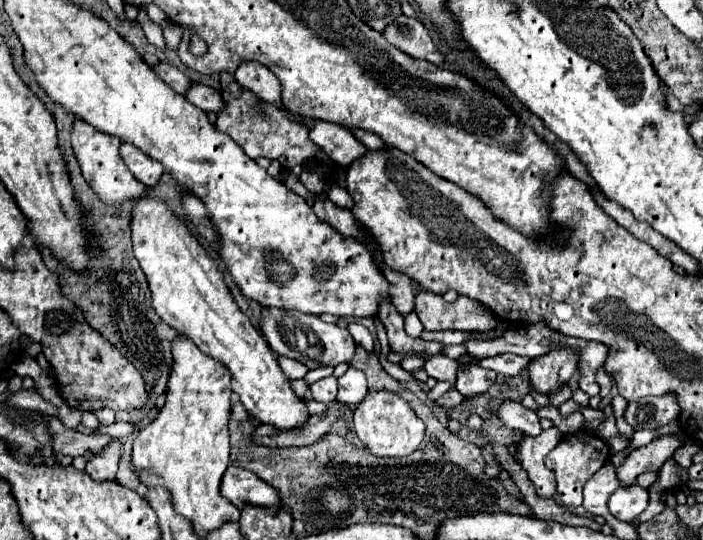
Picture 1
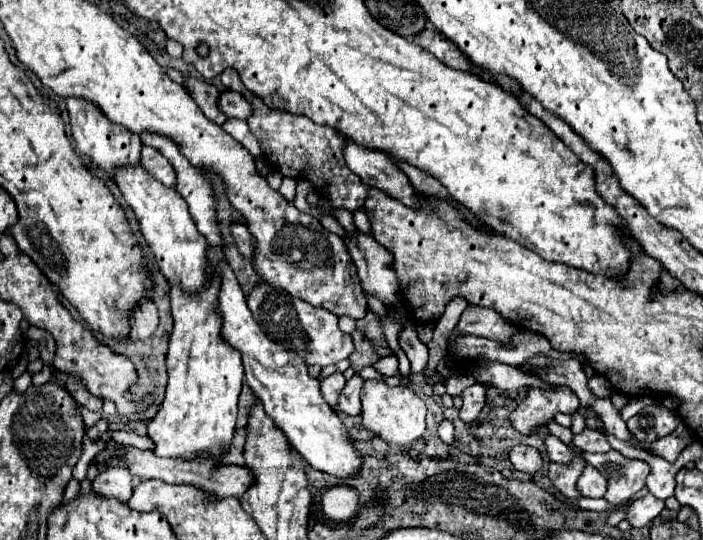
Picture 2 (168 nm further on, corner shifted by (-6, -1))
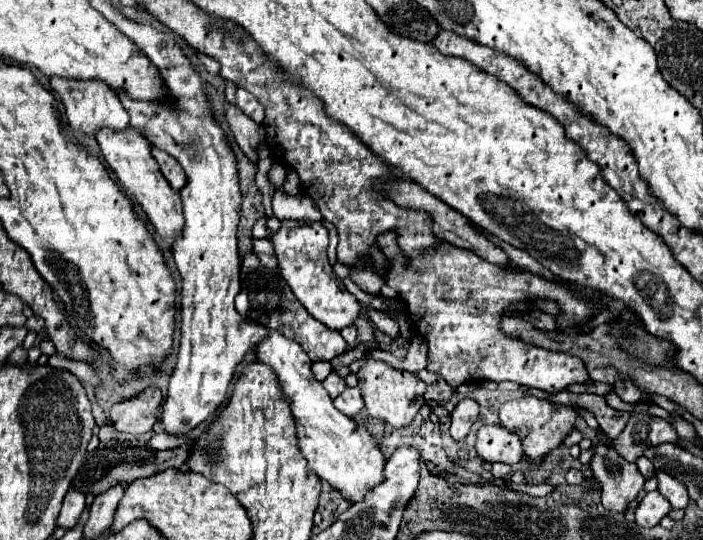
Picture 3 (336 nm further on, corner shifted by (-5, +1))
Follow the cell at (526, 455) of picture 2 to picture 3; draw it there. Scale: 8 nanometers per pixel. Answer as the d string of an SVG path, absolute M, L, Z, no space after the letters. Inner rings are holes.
M483 426L477 434L477 454L487 462L517 464L523 460L523 444L517 434L501 426Z

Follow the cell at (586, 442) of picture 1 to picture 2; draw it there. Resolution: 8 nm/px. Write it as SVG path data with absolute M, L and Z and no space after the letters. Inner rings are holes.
M574 460L570 466L560 466L560 464L550 464L550 480L554 484L554 488L570 498L578 498L578 490L576 490L576 480L580 476L580 472L584 470L584 460Z

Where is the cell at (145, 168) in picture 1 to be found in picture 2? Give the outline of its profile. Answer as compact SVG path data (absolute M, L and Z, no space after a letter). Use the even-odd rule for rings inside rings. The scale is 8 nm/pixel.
M144 146L140 162L156 180L162 180L162 184L176 186L176 172L174 172L174 168L158 150Z

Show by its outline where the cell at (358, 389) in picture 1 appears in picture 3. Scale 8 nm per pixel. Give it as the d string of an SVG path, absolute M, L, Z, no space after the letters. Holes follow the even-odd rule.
M359 386L345 388L343 394L339 394L335 398L335 408L339 412L343 412L345 416L349 416L349 418L353 418L355 414L359 414L363 410L363 396L359 392Z

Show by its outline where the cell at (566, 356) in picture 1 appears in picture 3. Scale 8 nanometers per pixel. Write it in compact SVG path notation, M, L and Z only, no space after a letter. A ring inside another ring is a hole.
M525 394L519 400L509 400L499 410L501 426L515 432L521 438L523 448L525 448L525 456L531 462L539 462L549 450L557 448L563 442L563 438L571 432L571 428L575 426L575 418L577 418L575 406L551 402L547 398L537 398L531 394Z

